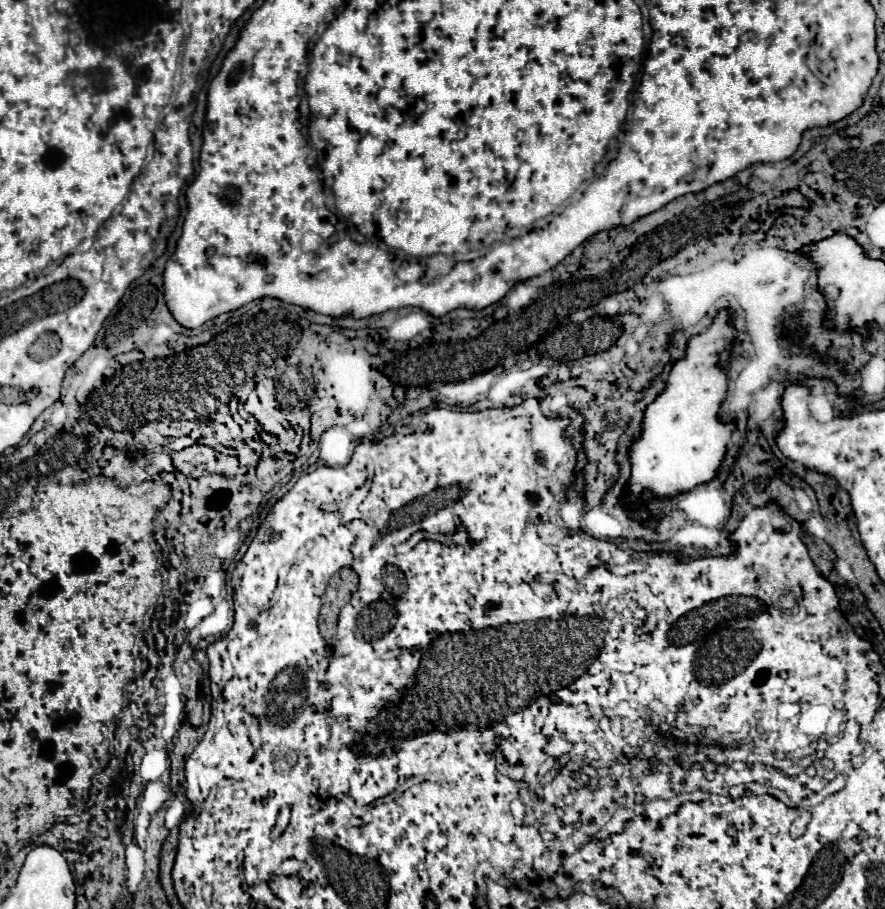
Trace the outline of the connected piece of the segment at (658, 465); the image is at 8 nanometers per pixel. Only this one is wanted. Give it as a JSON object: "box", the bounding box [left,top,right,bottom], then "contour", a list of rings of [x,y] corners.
{"box":[622,310,736,504],"contour":[[[722,310],[710,328],[688,340],[686,358],[674,362],[668,388],[646,408],[642,434],[630,448],[632,496],[622,498],[622,504],[640,504],[644,488],[648,488],[656,498],[670,498],[716,476],[726,454],[726,444],[736,430],[734,424],[720,424],[718,420],[720,404],[726,398],[724,368],[732,350],[730,340],[734,336],[736,330],[730,322],[730,312]]]}

